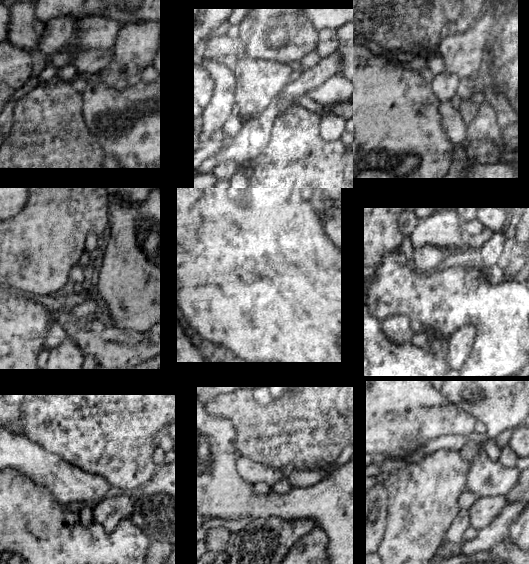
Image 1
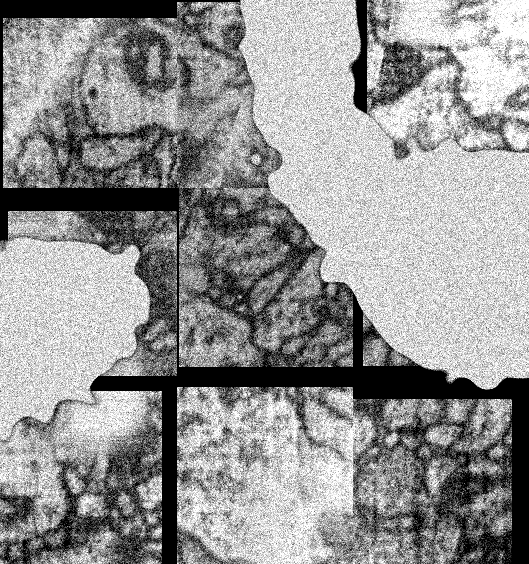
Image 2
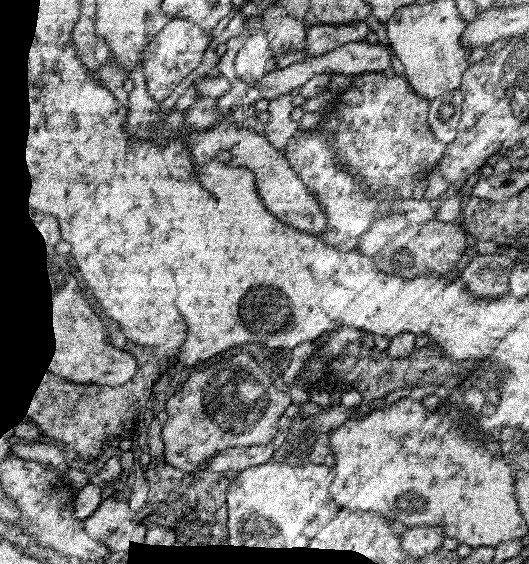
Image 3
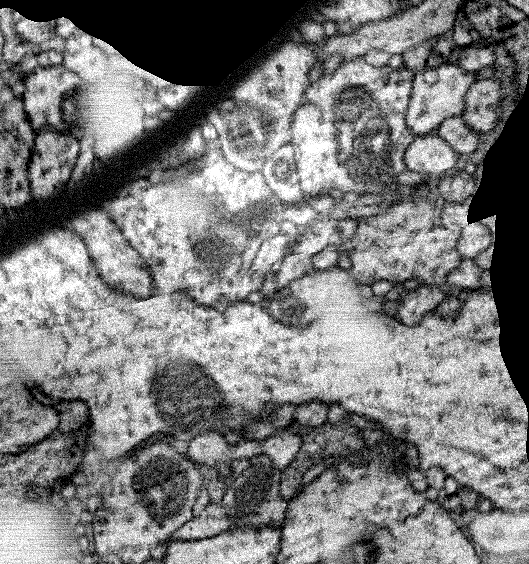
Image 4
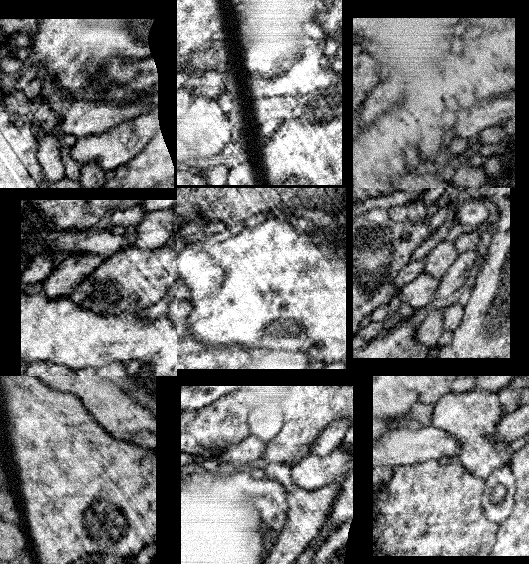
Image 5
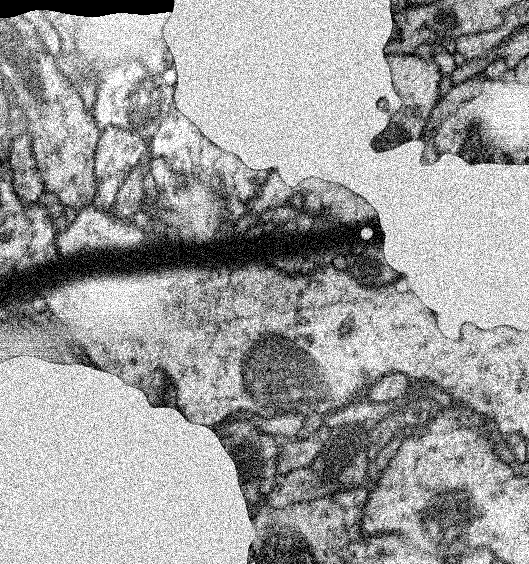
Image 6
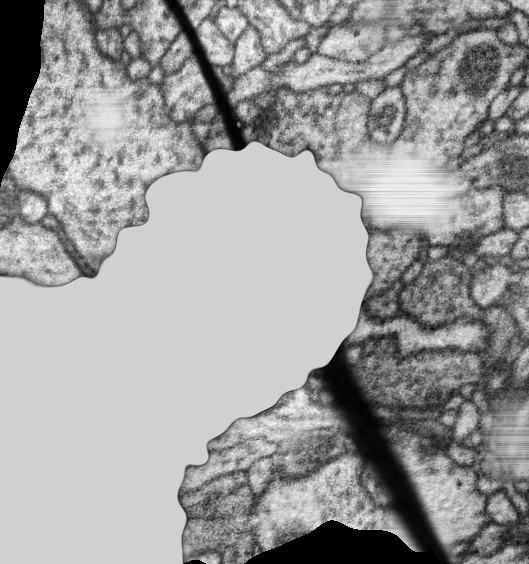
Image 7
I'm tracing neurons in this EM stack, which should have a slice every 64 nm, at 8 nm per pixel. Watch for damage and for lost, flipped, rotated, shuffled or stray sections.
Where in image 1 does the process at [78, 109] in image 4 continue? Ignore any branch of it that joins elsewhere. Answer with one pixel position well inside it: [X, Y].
[444, 229]

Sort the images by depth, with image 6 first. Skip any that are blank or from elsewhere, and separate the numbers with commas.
6, 4, 3, 5, 7, 2, 1

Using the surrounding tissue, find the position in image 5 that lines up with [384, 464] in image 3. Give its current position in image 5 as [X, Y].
[251, 288]

